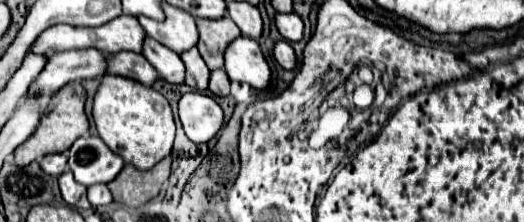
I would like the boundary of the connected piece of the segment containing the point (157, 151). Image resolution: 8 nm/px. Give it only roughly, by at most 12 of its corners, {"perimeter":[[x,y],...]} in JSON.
{"perimeter":[[103,75],[91,113],[99,137],[137,169],[175,139],[169,101]]}

